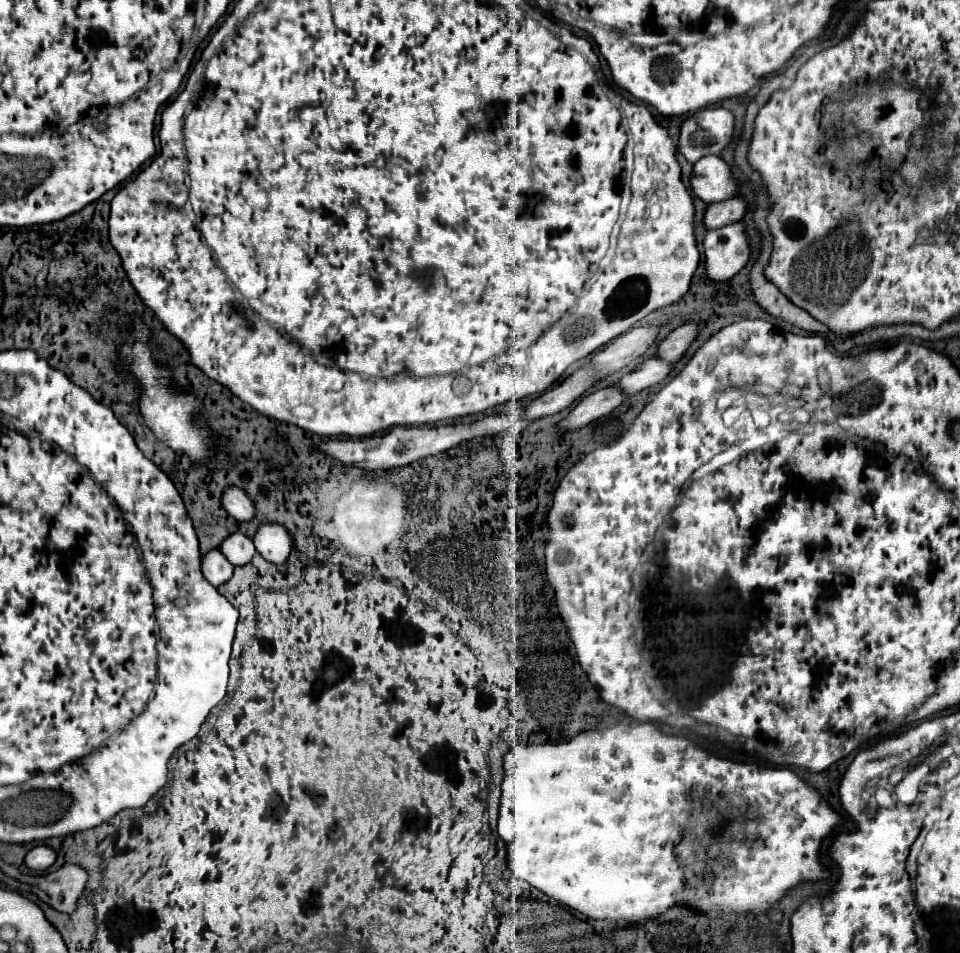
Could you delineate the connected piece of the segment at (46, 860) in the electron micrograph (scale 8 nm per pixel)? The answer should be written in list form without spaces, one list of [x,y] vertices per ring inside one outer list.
[[[37,845],[37,847],[33,847],[33,849],[27,853],[25,865],[27,865],[29,869],[33,869],[33,871],[45,871],[45,869],[49,869],[49,867],[55,863],[55,859],[57,859],[57,853],[55,853],[51,847],[47,847],[47,845]]]

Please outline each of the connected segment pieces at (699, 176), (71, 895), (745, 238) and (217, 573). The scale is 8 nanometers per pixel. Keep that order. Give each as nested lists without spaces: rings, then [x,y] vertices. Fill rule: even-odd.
[[[705,155],[695,163],[691,187],[699,199],[705,203],[715,203],[735,197],[739,191],[739,181],[719,155]]]
[[[63,865],[59,871],[41,875],[37,887],[57,901],[59,913],[73,913],[87,885],[87,871],[79,865]]]
[[[743,221],[707,231],[703,247],[707,275],[713,281],[729,281],[749,263],[751,257],[751,241]]]
[[[209,551],[205,557],[203,557],[203,577],[213,585],[213,587],[219,587],[223,583],[227,583],[233,575],[233,565],[227,563],[227,559],[217,551]]]

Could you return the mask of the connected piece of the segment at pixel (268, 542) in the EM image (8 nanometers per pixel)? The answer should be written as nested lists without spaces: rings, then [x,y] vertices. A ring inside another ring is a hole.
[[[261,525],[253,537],[257,553],[269,563],[281,565],[291,553],[293,539],[281,525]]]

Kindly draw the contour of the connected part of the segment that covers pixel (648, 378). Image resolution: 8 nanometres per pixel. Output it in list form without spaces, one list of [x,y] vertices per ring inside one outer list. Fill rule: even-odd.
[[[651,357],[641,367],[627,373],[623,379],[619,379],[617,385],[621,385],[623,389],[627,389],[629,395],[633,395],[633,393],[639,393],[641,389],[661,383],[671,373],[671,369],[673,369],[671,363],[663,361],[661,357]]]

